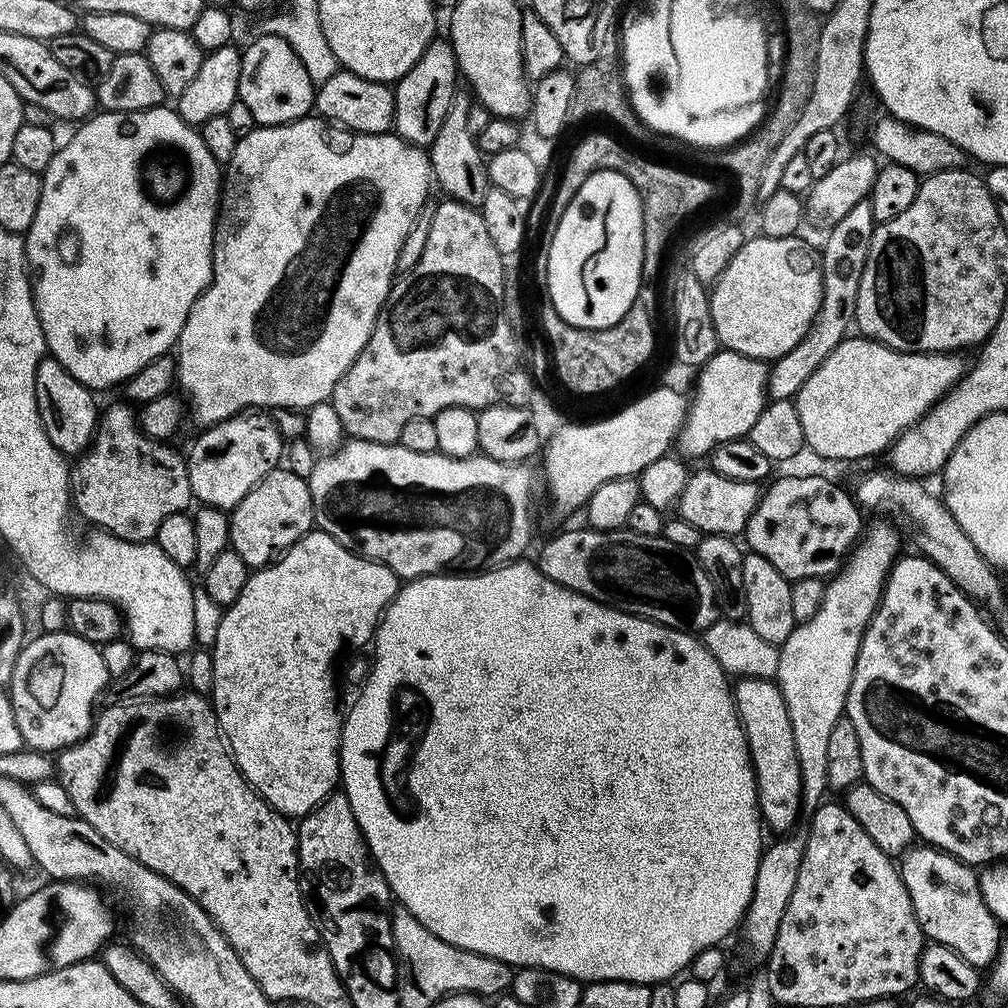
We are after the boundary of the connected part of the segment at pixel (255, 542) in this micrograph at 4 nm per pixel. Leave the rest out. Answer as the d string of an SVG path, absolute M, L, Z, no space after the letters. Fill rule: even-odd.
M277 470L266 474L230 512L230 548L255 570L271 564L288 547L314 528L312 495L307 479L296 472Z

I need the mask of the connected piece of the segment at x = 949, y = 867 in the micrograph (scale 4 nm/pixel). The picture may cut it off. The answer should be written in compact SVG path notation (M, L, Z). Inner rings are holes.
M920 844L912 846L899 861L900 877L910 894L912 912L931 943L956 951L970 966L988 970L1000 952L1001 921L986 906L977 869L963 864L949 852Z

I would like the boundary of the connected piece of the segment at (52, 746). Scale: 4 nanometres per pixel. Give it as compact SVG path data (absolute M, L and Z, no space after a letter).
M65 630L44 632L39 635L33 640L31 637L18 654L10 685L10 699L14 718L18 722L18 730L25 745L38 752L56 754L63 749L71 748L91 732L94 723L92 707L95 706L96 700L98 704L103 697L104 690L110 683L110 677L100 648L76 632Z

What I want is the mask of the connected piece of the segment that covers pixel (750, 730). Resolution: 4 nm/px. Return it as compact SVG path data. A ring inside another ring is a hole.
M746 676L735 681L732 696L736 700L736 713L740 715L740 725L744 728L748 753L752 755L752 769L756 775L756 793L763 823L769 829L772 827L776 834L789 833L797 827L796 819L801 819L802 816L802 774L799 770L798 752L795 749L794 730L790 726L790 714L786 710L780 686L775 679L763 680L757 676Z

